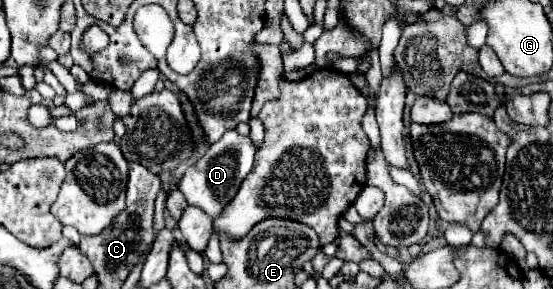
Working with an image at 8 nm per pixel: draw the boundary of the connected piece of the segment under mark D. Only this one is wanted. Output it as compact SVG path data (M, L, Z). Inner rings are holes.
M230 130L216 144L212 144L210 150L194 166L186 170L178 184L178 190L184 194L190 206L202 208L212 220L216 220L230 204L230 200L236 196L240 182L252 170L254 154L256 154L254 142L248 136L240 136L236 130Z

